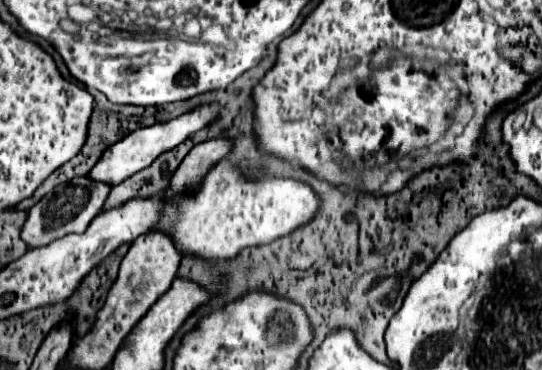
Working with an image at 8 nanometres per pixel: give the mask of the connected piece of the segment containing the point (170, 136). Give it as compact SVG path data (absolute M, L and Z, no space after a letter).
M204 104L196 110L190 110L186 114L182 114L180 118L174 118L170 122L164 124L154 124L148 128L138 128L132 134L124 136L124 140L108 146L104 150L104 156L100 156L100 160L96 162L96 166L88 172L88 178L96 180L96 182L104 182L108 186L116 186L120 182L124 182L128 176L134 176L136 172L148 168L162 152L168 152L170 148L178 146L180 142L184 142L192 132L202 130L204 126L208 126L208 122L212 122L218 116L218 106L216 104Z

